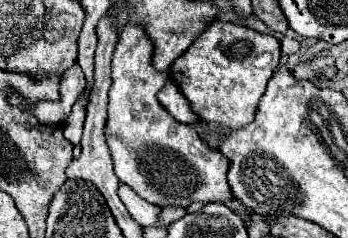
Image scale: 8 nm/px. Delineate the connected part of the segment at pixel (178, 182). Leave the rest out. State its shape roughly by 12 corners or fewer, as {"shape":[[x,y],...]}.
{"shape":[[126,24],[104,128],[116,176],[158,208],[234,200],[230,160],[156,94]]}

